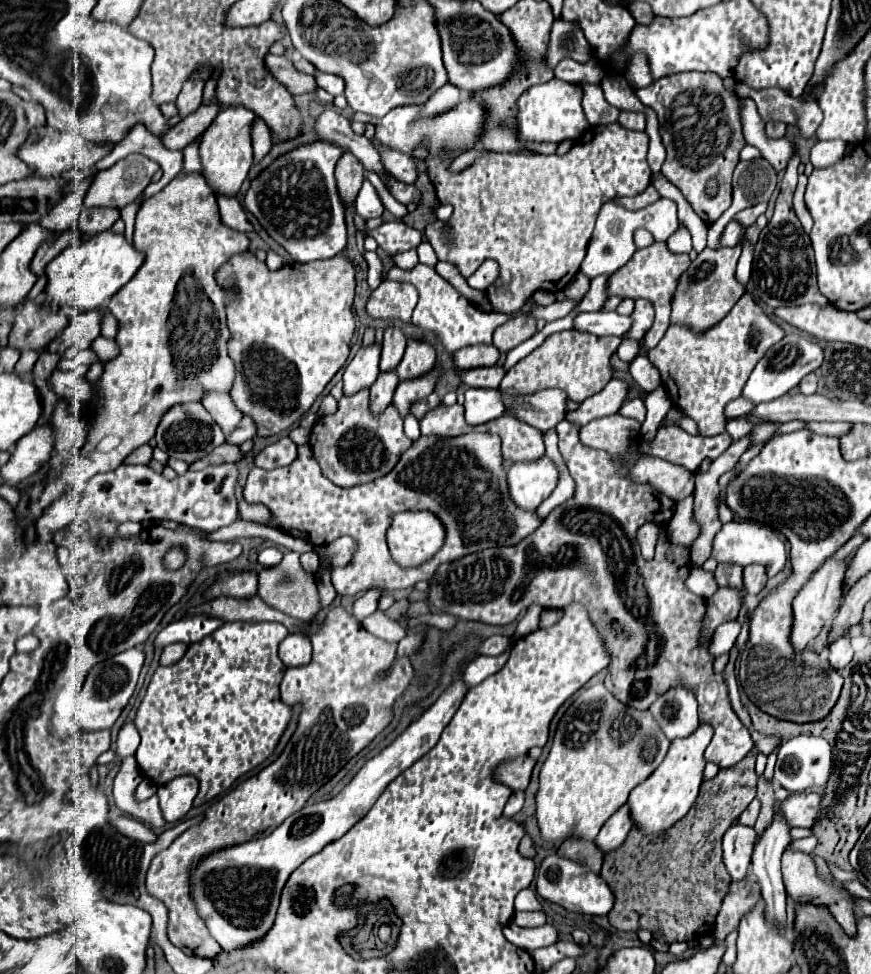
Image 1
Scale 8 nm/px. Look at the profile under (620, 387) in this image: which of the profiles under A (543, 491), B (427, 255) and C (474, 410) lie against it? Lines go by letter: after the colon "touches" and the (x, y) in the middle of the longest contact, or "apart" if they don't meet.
A: apart
B: apart
C: apart

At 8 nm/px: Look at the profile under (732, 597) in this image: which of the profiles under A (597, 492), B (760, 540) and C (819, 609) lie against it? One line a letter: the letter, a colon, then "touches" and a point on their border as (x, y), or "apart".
A: touches (702, 624)
B: apart
C: apart

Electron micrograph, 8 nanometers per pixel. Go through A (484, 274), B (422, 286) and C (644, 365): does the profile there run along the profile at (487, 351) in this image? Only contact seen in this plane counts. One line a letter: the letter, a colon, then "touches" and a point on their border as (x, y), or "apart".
A: apart
B: touches (472, 345)
C: apart

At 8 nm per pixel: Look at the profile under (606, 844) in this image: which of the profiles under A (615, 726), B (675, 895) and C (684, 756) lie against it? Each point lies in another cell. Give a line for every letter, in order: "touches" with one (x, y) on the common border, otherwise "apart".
A: touches (608, 819)
B: touches (622, 842)
C: touches (630, 814)

